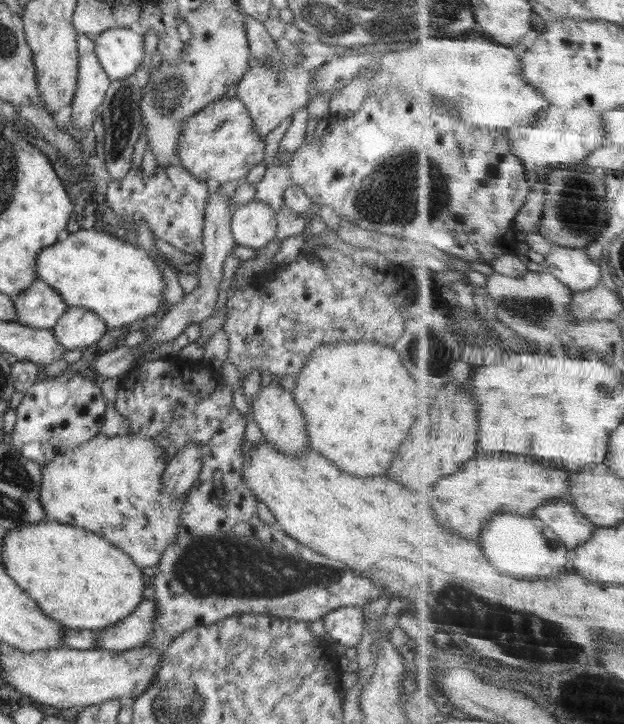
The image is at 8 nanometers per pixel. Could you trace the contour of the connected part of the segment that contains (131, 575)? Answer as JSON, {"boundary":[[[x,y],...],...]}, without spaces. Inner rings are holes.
{"boundary":[[[44,520],[10,529],[4,538],[1,562],[8,576],[38,603],[48,618],[63,624],[66,629],[101,631],[115,625],[126,615],[131,615],[144,599],[142,570],[127,554],[110,544],[103,536],[58,521]]]}

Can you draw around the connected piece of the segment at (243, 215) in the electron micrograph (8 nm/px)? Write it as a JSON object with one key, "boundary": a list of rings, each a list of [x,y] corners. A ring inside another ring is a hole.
{"boundary":[[[258,200],[238,205],[231,216],[231,231],[238,245],[264,248],[276,236],[275,212]]]}

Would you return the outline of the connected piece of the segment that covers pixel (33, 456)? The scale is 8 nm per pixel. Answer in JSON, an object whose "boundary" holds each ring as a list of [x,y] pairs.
{"boundary":[[[67,370],[63,378],[50,378],[35,382],[16,408],[16,424],[12,442],[28,460],[40,466],[49,463],[56,455],[86,443],[101,433],[106,414],[106,402],[100,383]]]}

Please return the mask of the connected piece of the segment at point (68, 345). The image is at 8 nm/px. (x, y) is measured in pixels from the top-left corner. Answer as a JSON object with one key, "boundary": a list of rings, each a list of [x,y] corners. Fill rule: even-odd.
{"boundary":[[[68,307],[51,330],[66,351],[74,351],[96,345],[108,327],[94,312],[86,308]]]}

